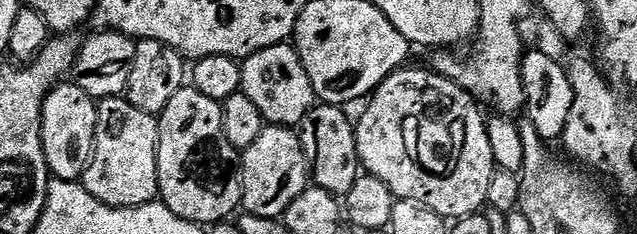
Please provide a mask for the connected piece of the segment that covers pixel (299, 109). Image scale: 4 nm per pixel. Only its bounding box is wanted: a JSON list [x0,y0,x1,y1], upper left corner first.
[242,43,317,127]

